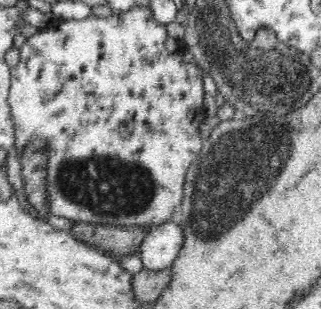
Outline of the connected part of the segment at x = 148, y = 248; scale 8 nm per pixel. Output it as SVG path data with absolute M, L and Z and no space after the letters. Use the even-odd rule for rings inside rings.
M168 220L152 227L142 241L139 251L143 270L162 271L171 269L184 243L184 232L178 223Z

